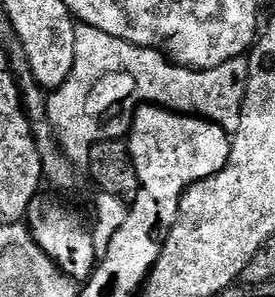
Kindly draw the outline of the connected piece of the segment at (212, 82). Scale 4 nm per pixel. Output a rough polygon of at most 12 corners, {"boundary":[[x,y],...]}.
{"boundary":[[80,24],[48,96],[60,150],[84,166],[144,105],[242,122],[248,61],[186,68]]}

